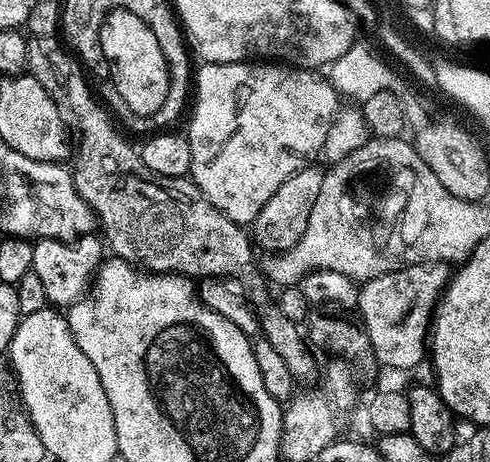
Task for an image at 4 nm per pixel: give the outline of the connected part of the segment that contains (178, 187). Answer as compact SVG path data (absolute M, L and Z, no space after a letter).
M29 34L27 41L27 74L32 75L38 85L46 89L46 93L50 93L50 101L54 101L64 126L75 134L76 131L80 134L80 140L77 143L75 140L74 158L70 163L72 180L82 201L86 201L88 208L96 215L99 230L104 230L104 239L112 246L111 254L149 273L183 275L193 281L220 281L225 278L223 275L242 274L251 265L252 251L254 252L254 243L249 232L241 224L230 221L230 217L221 213L196 188L191 178L175 179L159 175L146 165L146 161L142 161L139 150L135 146L132 148L131 141L116 128L117 120L110 114L108 107L97 98L93 88L92 91L88 88L88 83L84 80L85 68L65 50L56 35Z

